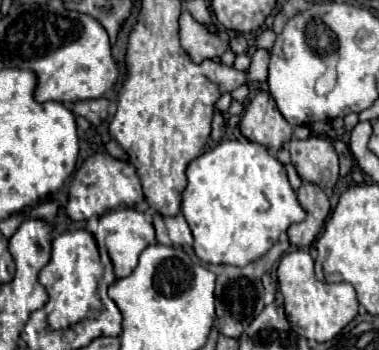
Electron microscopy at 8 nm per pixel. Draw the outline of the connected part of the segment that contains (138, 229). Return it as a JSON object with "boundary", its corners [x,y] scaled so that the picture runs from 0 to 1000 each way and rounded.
{"boundary":[[[354,594],[285,606],[264,623],[264,640],[285,663],[280,709],[301,754],[301,783],[306,794],[327,794],[359,766],[369,720],[412,691],[406,646]]]}

